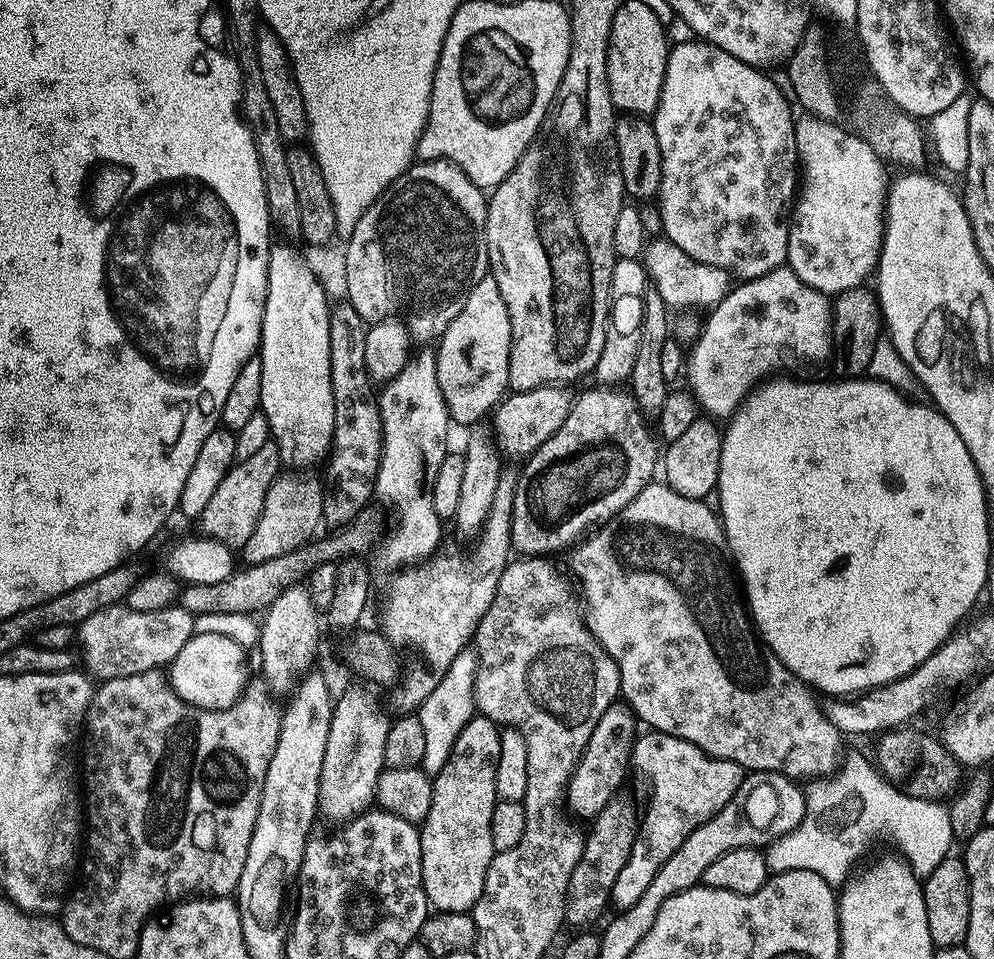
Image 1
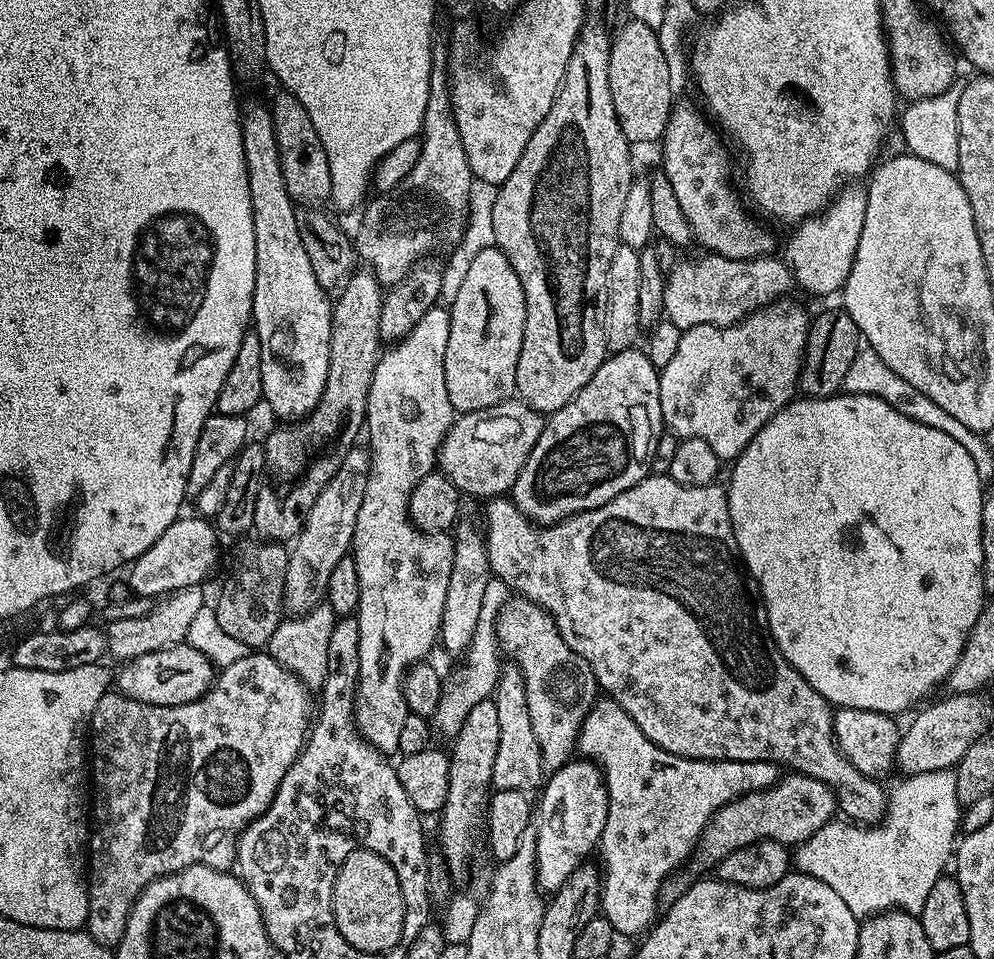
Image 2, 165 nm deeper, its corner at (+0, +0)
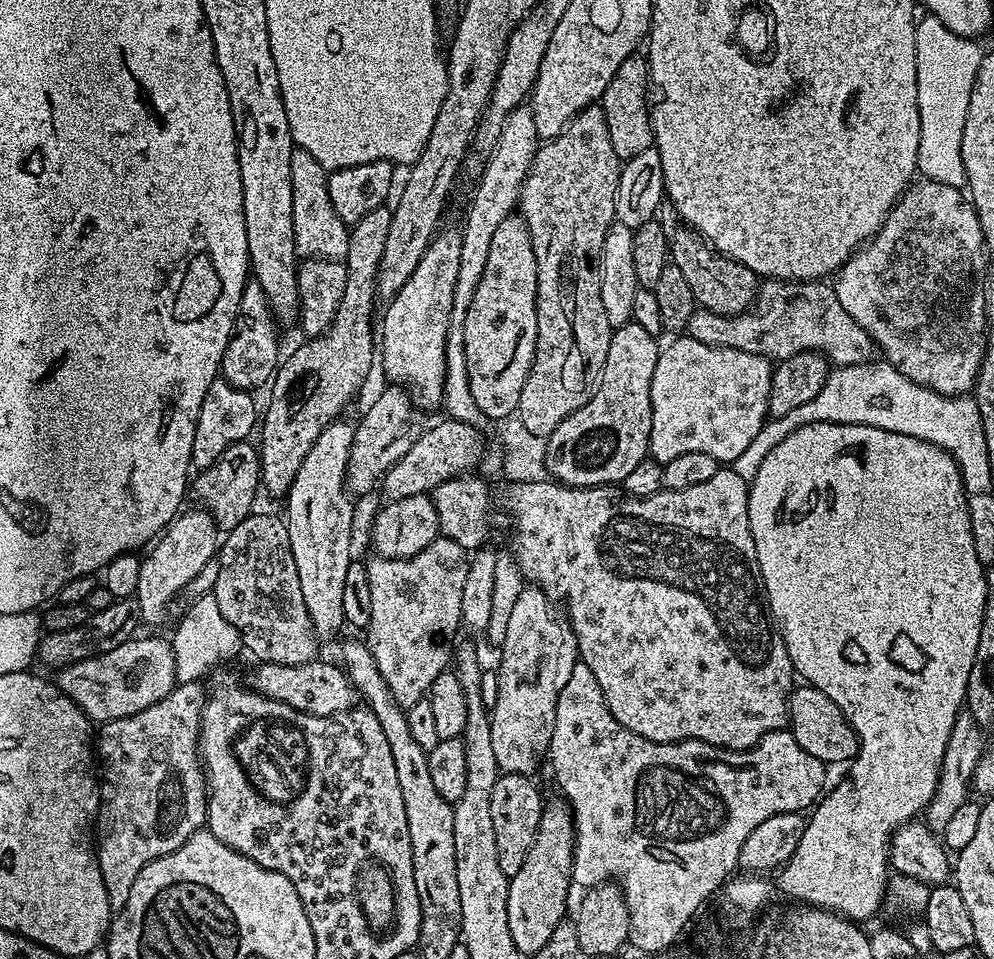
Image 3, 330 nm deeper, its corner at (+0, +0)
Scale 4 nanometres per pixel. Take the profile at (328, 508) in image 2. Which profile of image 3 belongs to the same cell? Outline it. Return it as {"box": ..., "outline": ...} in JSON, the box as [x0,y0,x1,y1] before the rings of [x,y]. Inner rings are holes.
{"box":[346,386,418,498],"outline":[[[388,386],[388,389],[369,406],[360,421],[355,421],[354,442],[348,459],[346,487],[353,497],[359,498],[367,492],[377,491],[384,476],[410,450],[418,435],[414,401],[405,389],[399,386]]]}

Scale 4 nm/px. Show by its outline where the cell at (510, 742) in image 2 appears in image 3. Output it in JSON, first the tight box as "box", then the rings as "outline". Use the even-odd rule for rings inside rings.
{"box":[490,586,578,776],"outline":[[[525,586],[515,599],[505,640],[498,648],[498,694],[496,705],[490,709],[490,742],[494,742],[494,758],[501,773],[526,776],[535,773],[540,759],[545,759],[552,747],[558,694],[562,694],[562,686],[578,663],[576,635],[552,613],[551,606],[550,597],[539,586]]]}

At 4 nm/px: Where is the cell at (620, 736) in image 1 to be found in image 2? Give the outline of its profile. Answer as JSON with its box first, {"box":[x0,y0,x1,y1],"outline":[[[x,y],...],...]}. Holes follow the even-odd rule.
{"box":[534,758,608,894],"outline":[[[573,758],[545,779],[539,796],[540,804],[538,800],[538,811],[534,816],[536,882],[545,893],[555,894],[564,885],[566,878],[570,878],[570,874],[574,874],[574,870],[578,870],[581,864],[591,857],[588,855],[597,851],[602,830],[606,826],[608,787],[604,785],[604,773],[601,772],[599,764],[587,758]]]}

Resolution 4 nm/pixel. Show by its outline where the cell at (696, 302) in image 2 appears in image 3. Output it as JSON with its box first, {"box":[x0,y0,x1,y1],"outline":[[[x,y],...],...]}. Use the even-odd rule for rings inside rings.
{"box":[687,279,873,365],"outline":[[[765,279],[759,285],[751,309],[741,316],[719,316],[697,310],[688,323],[687,335],[719,348],[737,348],[779,362],[799,352],[823,352],[833,365],[863,364],[873,359],[872,335],[838,302],[831,283],[818,280]]]}

